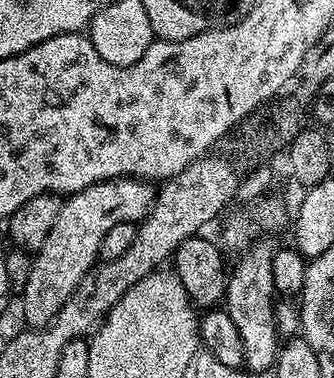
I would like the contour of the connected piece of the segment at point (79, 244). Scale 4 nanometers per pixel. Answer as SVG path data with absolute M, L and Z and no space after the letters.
M117 177L113 181L100 181L91 187L87 187L78 193L70 193L61 202L59 219L55 219L55 227L47 231L47 239L43 239L43 247L39 247L37 252L32 254L33 266L31 275L27 279L27 287L19 295L21 301L21 317L30 329L41 329L44 325L50 325L59 315L59 307L71 299L75 287L87 275L87 271L98 264L101 255L101 244L103 235L115 227L115 223L140 223L149 214L149 208L153 205L155 189L150 182L140 180L135 177Z

